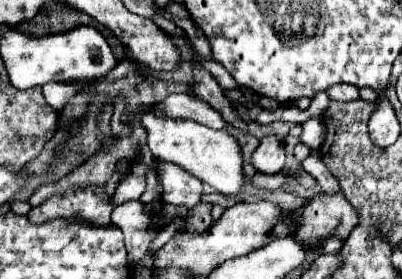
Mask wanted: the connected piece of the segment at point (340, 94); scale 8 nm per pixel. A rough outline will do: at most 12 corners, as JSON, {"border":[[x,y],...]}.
{"border":[[350,84],[330,86],[330,100],[350,102],[360,98]]}

